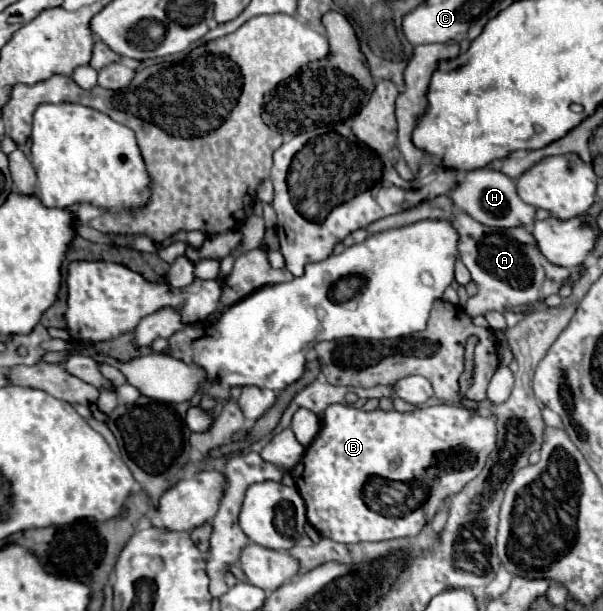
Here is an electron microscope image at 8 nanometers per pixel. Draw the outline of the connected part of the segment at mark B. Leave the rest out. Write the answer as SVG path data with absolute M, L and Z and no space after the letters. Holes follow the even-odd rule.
M330 405L324 411L316 439L306 449L302 461L290 471L300 495L306 501L308 521L322 537L338 543L386 541L398 537L416 537L432 521L442 501L458 493L472 481L496 447L496 417L480 415L458 405L418 407L408 413L400 411L362 411L350 405ZM370 477L370 493L364 491Z

